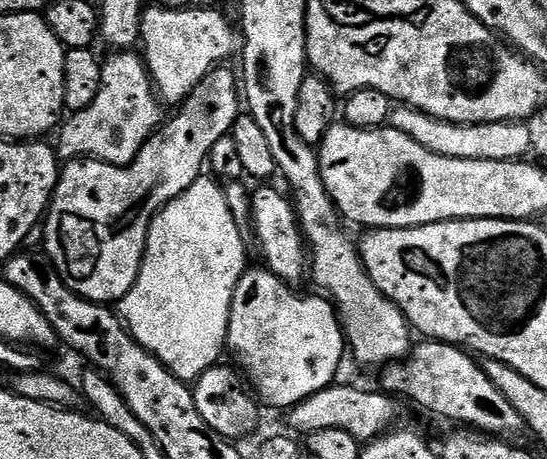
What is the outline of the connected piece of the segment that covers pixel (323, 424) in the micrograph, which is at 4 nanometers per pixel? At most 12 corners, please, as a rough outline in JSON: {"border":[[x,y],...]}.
{"border":[[336,383],[291,408],[303,434],[340,429],[367,443],[394,424],[397,402]]}

